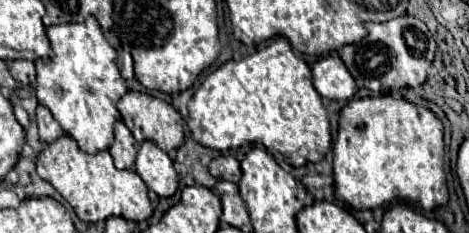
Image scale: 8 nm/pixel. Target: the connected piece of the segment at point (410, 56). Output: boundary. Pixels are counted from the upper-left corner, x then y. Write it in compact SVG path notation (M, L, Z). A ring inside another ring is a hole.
M399 16L381 24L367 24L367 38L359 44L343 46L339 56L345 62L347 70L355 78L359 88L369 88L373 92L389 92L399 88L417 88L427 80L427 72L431 68L435 56L435 40L429 28L413 18L413 16Z

